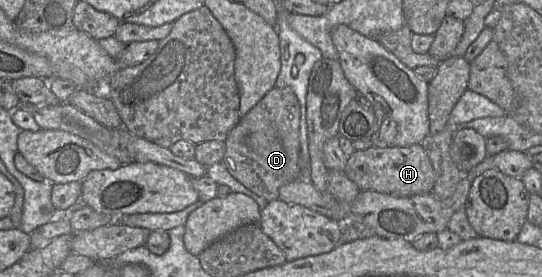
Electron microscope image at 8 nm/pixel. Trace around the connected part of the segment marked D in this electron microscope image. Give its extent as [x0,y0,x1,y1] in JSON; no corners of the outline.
[222,87,301,201]

